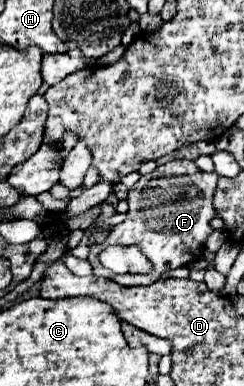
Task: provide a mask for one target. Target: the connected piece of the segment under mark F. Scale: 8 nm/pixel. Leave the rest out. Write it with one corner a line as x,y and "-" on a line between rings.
172,160
142,176
128,192
130,210
126,220
110,230
110,236
104,244
96,244
90,248
90,264
96,276
114,278
110,270
106,270
98,256
112,244
122,246
138,246
142,254
154,264
154,274
162,274
180,266
190,264
194,258
202,256
204,242
212,232
210,220
216,216
212,198
216,190
218,174
200,172
192,160

